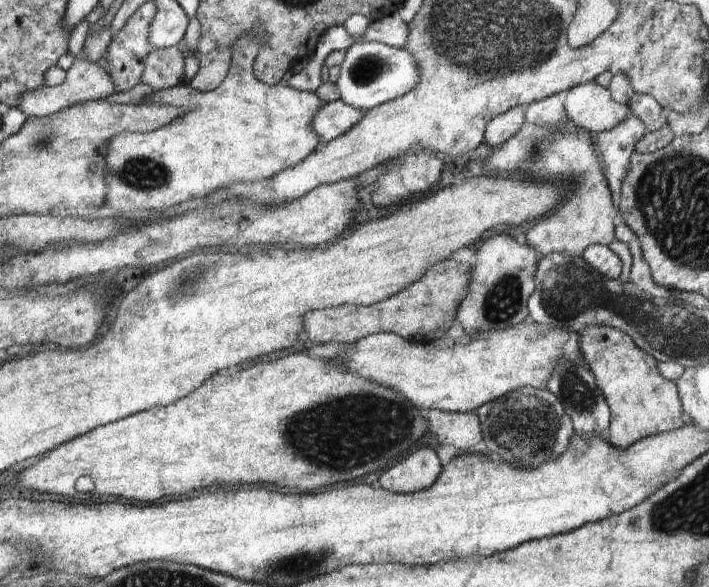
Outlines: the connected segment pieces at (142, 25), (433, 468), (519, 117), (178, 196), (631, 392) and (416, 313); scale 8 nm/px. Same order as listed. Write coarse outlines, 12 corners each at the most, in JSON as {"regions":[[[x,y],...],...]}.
{"regions":[[[153,1],[111,38],[108,76],[116,93],[141,82],[152,48]],[[418,448],[380,474],[394,494],[430,488],[442,472],[434,449]],[[518,105],[490,120],[482,150],[516,136],[525,121]],[[264,26],[210,92],[108,140],[106,204],[172,211],[298,166],[318,93],[260,82]],[[587,326],[580,354],[617,449],[682,428],[675,382],[624,332]],[[442,260],[386,300],[304,314],[312,344],[438,340],[472,266]]]}

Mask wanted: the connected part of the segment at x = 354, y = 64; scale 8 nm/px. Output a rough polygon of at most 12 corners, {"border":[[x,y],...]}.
{"border":[[378,41],[347,49],[335,84],[366,111],[412,92],[410,50]]}

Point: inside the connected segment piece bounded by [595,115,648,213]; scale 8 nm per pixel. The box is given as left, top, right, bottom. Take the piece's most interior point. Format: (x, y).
(615, 147)

